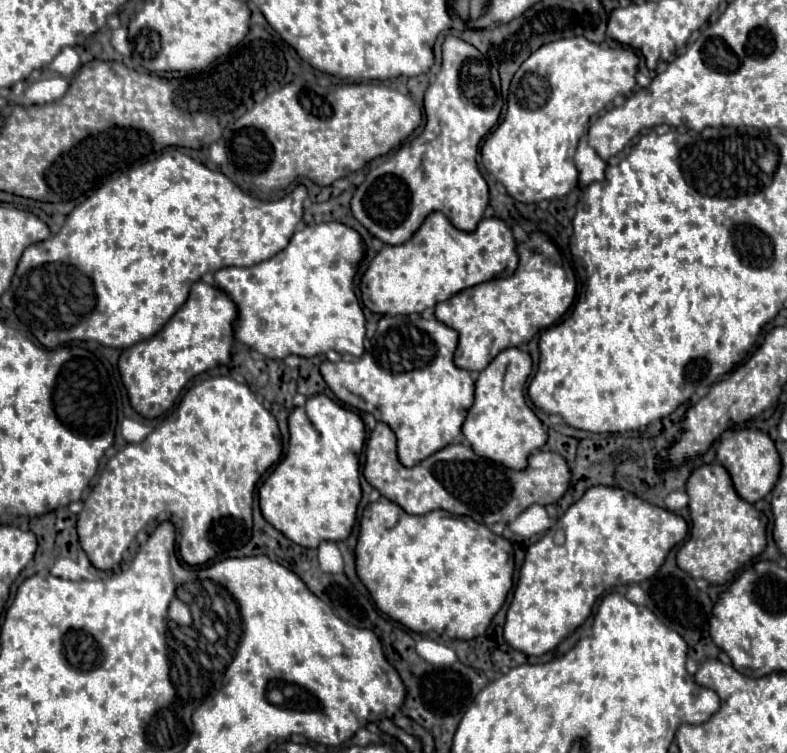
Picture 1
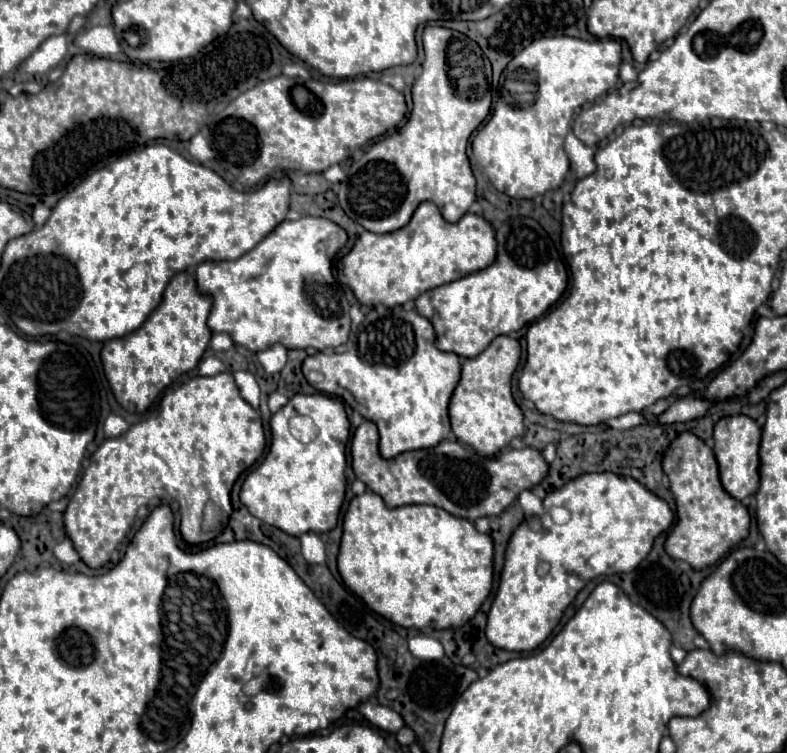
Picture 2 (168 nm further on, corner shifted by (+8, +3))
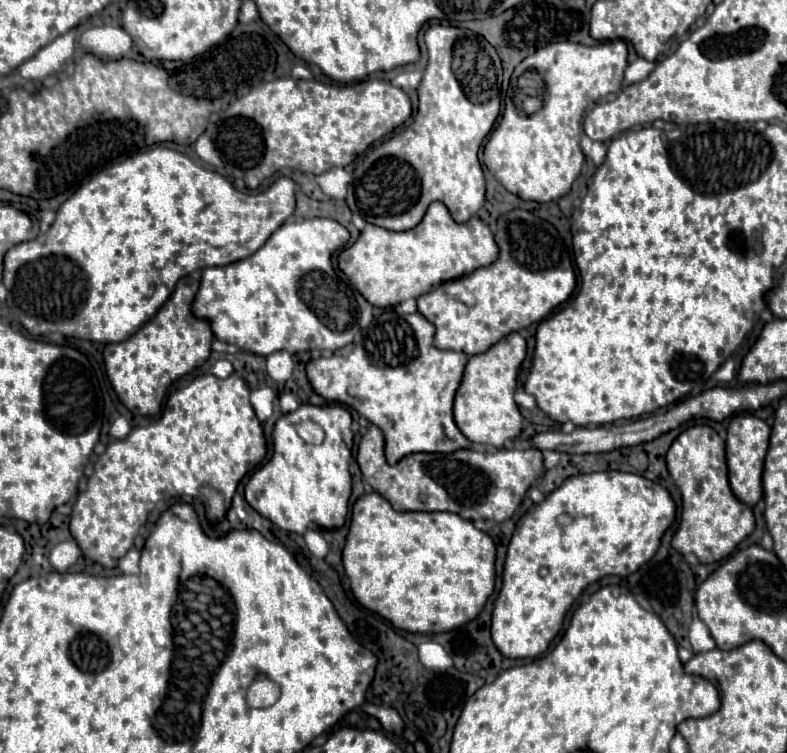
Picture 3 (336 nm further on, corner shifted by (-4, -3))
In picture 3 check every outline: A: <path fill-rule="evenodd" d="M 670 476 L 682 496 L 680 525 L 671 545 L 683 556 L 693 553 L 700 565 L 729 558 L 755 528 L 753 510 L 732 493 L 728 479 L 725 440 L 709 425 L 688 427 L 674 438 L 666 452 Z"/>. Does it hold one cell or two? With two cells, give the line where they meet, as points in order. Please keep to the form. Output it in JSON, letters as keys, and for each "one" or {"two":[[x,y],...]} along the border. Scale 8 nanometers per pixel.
{"A":"one"}

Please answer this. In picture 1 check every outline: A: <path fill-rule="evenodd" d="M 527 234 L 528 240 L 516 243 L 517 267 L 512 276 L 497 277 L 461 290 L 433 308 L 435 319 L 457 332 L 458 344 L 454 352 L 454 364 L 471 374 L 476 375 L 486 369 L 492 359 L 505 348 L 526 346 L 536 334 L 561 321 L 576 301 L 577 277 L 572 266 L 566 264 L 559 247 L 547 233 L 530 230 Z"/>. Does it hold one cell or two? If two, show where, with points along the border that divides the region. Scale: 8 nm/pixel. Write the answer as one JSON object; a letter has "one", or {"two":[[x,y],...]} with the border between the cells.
{"A":"one"}

